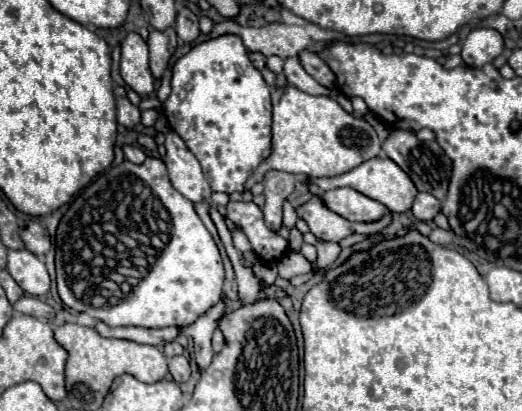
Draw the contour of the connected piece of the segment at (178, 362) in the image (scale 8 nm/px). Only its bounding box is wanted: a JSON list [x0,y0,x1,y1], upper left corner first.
[168,355,190,383]

